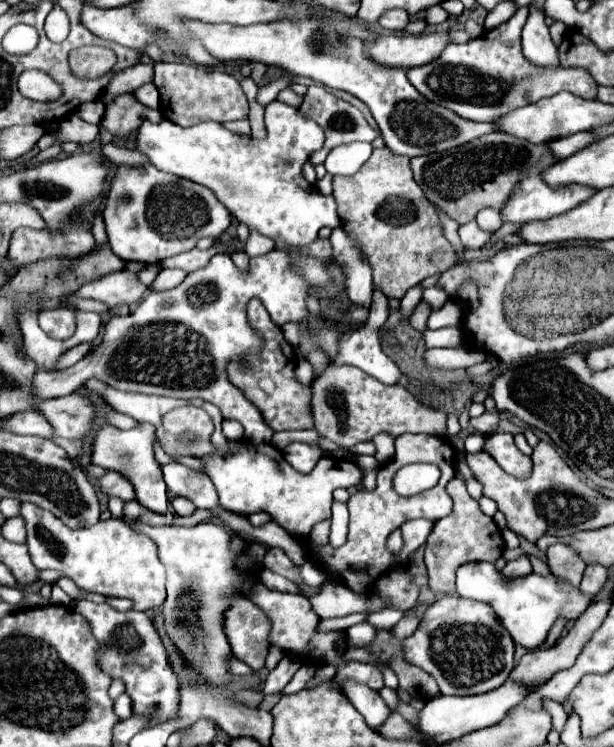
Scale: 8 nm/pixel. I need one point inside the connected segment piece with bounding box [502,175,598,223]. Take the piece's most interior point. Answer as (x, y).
(533, 200)

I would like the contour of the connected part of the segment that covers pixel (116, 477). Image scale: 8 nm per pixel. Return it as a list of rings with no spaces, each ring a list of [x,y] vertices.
[[[108,471],[104,477],[98,479],[98,483],[100,483],[100,487],[106,495],[116,495],[116,497],[122,497],[124,501],[132,501],[136,497],[136,493],[132,489],[132,483],[124,481],[122,473]]]

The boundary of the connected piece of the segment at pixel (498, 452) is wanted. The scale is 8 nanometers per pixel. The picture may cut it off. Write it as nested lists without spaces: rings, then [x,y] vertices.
[[[510,433],[487,435],[483,450],[494,457],[504,469],[508,469],[510,475],[520,479],[532,475],[532,459],[520,453]]]

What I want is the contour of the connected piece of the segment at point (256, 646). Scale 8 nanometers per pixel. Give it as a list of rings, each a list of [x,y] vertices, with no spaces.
[[[238,595],[232,599],[232,607],[224,615],[226,635],[230,639],[234,657],[250,665],[254,671],[260,671],[272,647],[268,637],[270,621],[266,619],[264,611],[246,597]]]

